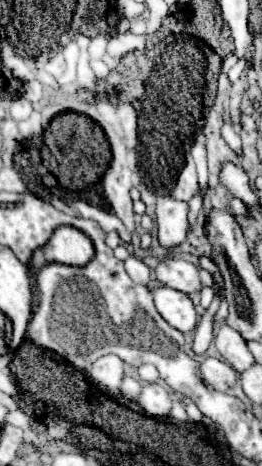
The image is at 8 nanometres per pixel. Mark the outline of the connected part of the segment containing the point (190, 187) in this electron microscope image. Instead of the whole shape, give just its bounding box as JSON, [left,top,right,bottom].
[171,154,199,202]

